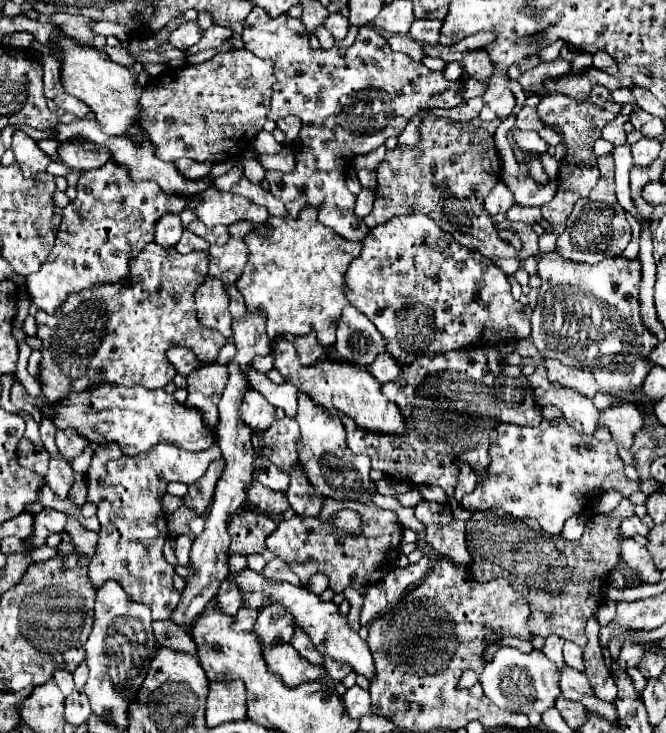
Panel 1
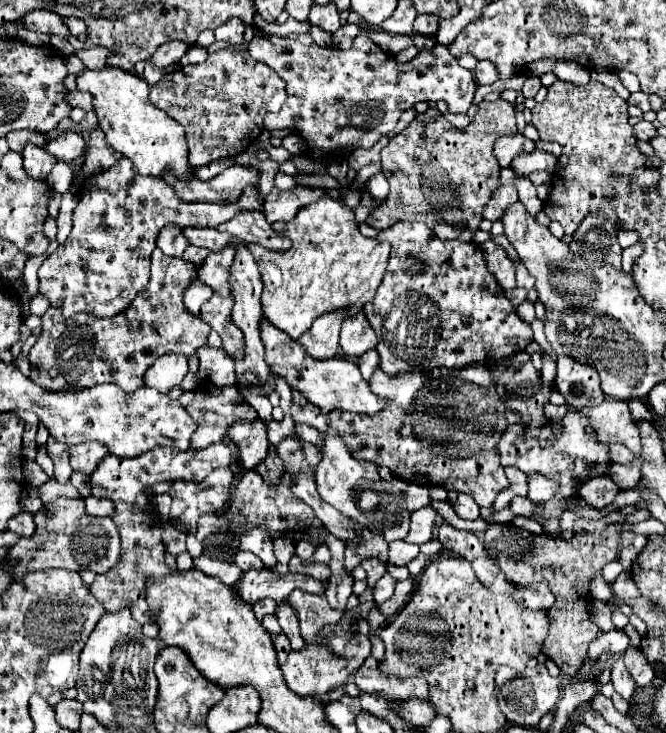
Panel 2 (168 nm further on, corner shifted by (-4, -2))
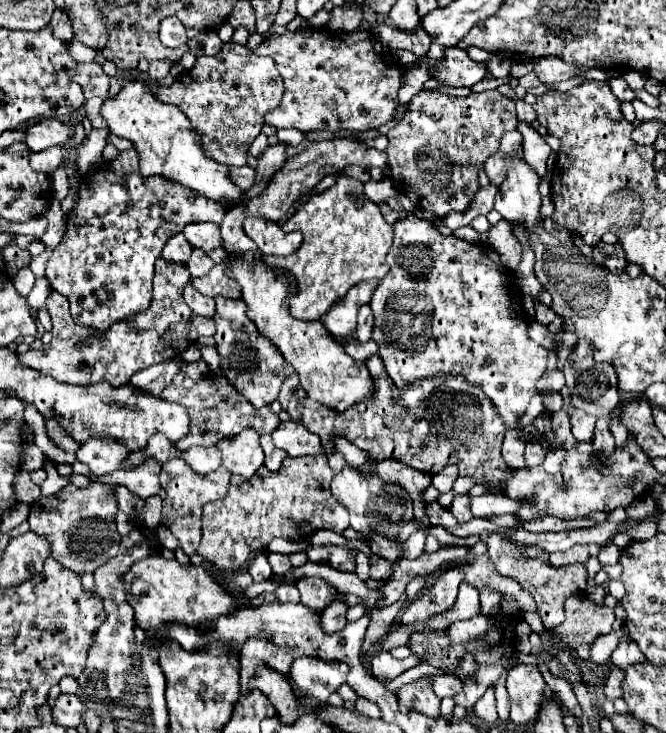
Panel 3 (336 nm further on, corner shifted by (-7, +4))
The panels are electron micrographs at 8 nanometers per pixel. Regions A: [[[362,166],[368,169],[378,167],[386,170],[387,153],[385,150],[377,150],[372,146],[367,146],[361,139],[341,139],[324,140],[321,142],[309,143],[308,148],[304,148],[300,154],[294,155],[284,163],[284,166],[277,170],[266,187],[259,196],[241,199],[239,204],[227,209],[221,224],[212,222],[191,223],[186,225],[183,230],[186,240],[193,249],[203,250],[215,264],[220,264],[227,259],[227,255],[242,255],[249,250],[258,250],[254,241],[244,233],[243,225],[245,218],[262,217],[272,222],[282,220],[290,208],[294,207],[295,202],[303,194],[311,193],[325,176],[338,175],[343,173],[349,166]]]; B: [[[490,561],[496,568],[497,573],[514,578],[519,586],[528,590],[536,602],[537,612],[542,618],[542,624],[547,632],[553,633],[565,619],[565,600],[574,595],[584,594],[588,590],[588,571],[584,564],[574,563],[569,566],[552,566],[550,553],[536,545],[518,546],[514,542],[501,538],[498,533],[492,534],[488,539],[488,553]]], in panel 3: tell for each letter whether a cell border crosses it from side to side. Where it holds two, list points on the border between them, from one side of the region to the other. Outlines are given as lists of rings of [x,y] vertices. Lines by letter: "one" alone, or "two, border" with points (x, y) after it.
A: two, border (219, 225), (221, 241), (228, 253)
B: one

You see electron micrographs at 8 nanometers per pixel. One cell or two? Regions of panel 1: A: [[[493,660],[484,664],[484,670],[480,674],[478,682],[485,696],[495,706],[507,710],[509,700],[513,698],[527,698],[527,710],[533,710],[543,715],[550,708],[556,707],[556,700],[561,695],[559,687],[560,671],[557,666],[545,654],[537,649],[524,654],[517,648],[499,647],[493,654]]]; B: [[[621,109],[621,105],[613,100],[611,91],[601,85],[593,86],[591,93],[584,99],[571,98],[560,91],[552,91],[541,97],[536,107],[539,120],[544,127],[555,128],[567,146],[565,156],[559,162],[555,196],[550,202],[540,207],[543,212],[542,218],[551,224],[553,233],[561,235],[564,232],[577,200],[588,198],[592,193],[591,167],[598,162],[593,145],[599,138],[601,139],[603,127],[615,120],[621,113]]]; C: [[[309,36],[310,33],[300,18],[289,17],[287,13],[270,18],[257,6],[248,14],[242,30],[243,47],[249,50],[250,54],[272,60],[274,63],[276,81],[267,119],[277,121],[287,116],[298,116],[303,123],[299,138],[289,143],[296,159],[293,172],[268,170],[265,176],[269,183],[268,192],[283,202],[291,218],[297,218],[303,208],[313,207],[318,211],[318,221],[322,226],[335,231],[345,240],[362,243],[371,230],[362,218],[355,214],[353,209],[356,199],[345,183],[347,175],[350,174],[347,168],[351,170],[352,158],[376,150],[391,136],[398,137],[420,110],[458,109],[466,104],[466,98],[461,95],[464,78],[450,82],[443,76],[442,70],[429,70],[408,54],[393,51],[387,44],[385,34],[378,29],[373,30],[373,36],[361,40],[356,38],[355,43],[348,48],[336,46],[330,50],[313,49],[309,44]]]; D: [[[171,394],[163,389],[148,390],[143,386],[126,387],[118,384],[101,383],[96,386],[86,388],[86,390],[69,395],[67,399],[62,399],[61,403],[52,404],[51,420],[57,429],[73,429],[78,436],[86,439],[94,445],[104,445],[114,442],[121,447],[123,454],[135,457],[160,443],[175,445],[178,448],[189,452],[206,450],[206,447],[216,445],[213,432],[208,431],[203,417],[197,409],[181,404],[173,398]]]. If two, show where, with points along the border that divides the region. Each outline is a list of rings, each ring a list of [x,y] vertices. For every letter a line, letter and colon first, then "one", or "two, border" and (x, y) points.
A: one
B: one
C: one
D: one

